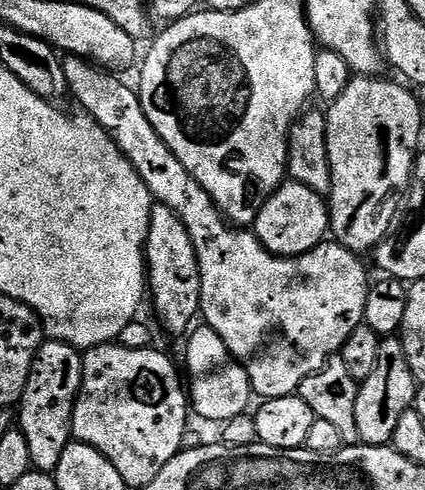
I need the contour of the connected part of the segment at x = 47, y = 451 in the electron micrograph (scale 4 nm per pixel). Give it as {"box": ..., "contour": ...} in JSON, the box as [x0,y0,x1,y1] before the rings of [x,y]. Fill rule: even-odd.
{"box":[16,340,83,474],"contour":[[[47,340],[40,348],[32,363],[32,371],[28,383],[24,387],[24,395],[16,409],[16,421],[22,430],[24,439],[28,439],[28,451],[32,455],[32,466],[39,473],[53,474],[60,463],[60,455],[64,455],[64,447],[72,440],[72,419],[74,404],[82,386],[83,354],[63,341]]]}

